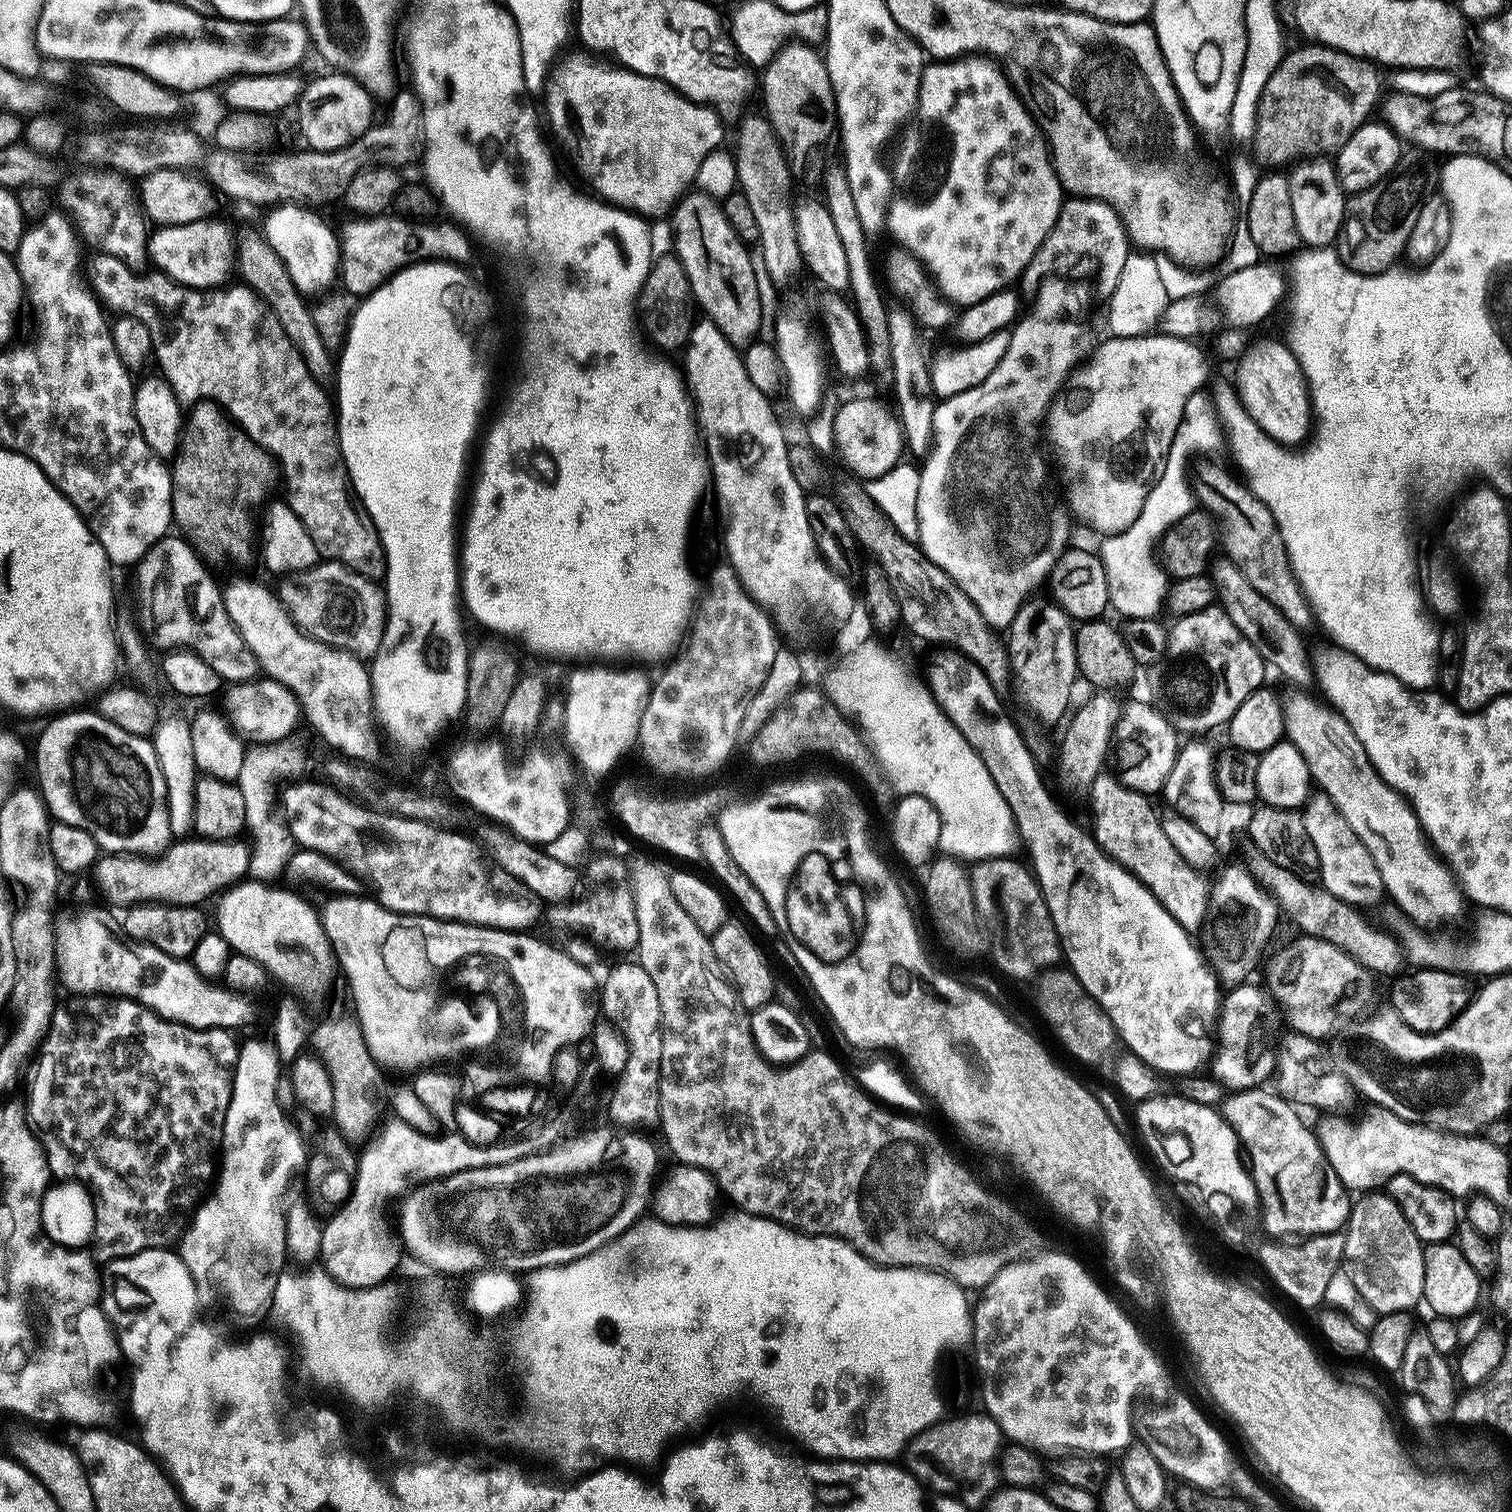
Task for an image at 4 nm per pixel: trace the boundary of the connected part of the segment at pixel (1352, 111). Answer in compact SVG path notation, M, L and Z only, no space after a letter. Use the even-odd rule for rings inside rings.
M1315 42L1303 46L1293 52L1291 49L1277 67L1280 72L1280 166L1291 165L1296 155L1335 153L1350 135L1349 129L1344 129L1348 120L1367 121L1375 108L1377 111L1385 91L1381 69L1373 61L1336 52ZM1315 68L1332 72L1336 81L1331 84Z

